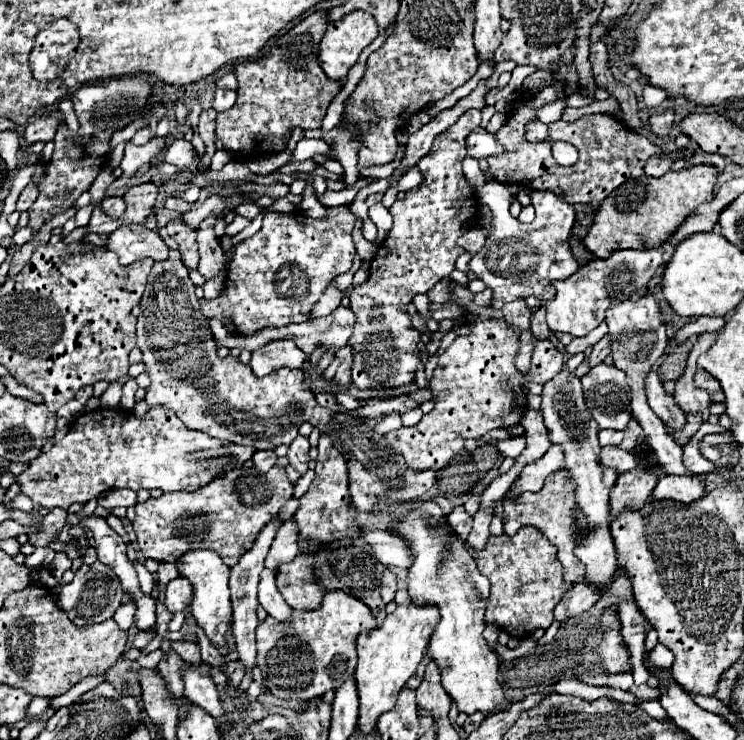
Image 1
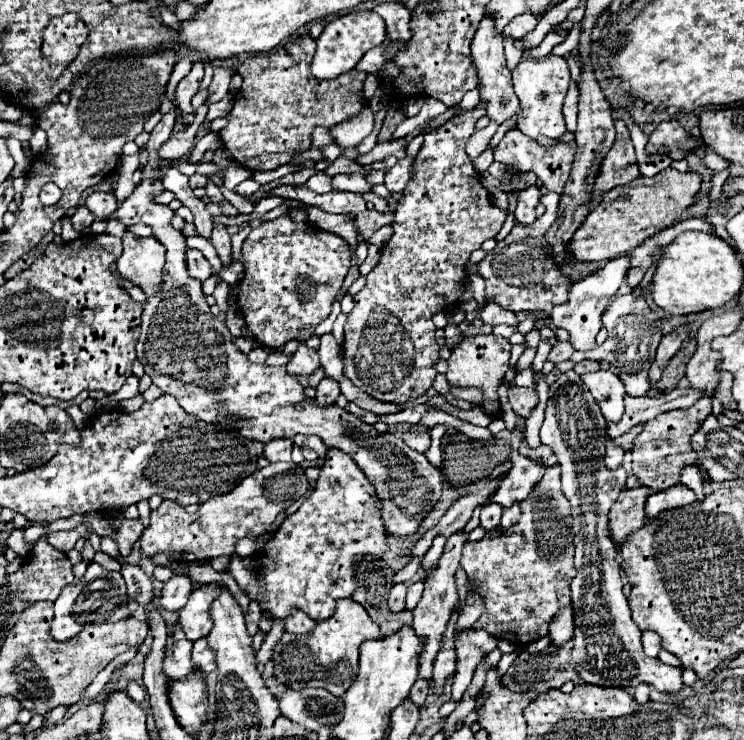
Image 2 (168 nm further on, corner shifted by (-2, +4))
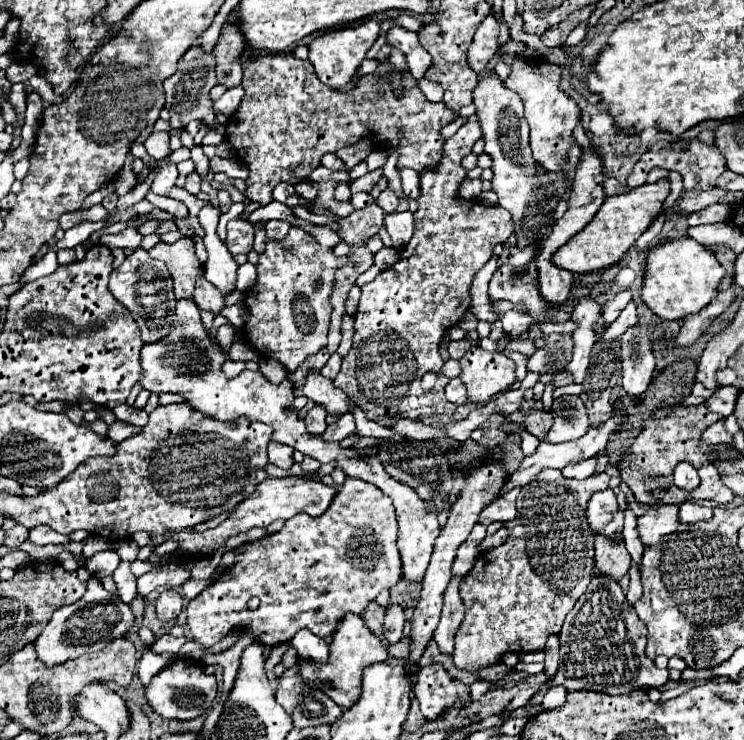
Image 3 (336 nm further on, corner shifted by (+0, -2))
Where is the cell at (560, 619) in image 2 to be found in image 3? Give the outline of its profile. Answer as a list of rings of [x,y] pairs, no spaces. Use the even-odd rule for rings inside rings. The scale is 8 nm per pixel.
[[[552,635],[548,639],[544,653],[546,653],[546,661],[544,661],[546,675],[548,677],[554,677],[554,673],[558,671],[558,635]]]

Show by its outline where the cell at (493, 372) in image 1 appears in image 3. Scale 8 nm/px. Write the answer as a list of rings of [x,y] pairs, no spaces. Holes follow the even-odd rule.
[[[472,347],[460,359],[460,367],[460,379],[476,405],[486,405],[496,393],[504,393],[516,381],[514,361],[502,353],[488,353],[482,347]]]

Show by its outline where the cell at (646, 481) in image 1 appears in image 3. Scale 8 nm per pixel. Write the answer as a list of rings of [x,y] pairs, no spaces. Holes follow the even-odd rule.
[[[596,535],[596,573],[606,573],[606,577],[620,581],[630,569],[630,555],[624,543],[614,543],[604,535]]]

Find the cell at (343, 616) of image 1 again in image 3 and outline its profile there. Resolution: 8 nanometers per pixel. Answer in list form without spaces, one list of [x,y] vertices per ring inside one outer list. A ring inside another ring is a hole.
[[[348,613],[340,625],[338,631],[334,633],[334,641],[330,645],[330,659],[328,663],[314,663],[314,661],[300,661],[300,673],[304,677],[304,681],[320,691],[324,691],[326,695],[330,695],[340,707],[348,709],[350,705],[354,705],[360,697],[362,691],[362,673],[368,665],[372,663],[384,663],[388,661],[390,655],[384,647],[384,643],[366,629],[364,621],[360,615]]]

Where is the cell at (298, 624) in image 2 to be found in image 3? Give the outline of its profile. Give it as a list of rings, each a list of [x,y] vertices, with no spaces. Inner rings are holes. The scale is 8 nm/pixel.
[[[302,629],[300,633],[296,633],[296,637],[292,639],[292,647],[298,651],[298,655],[304,661],[316,661],[316,663],[326,663],[328,655],[330,655],[330,647],[324,639],[316,637],[314,633],[310,633],[308,629]]]

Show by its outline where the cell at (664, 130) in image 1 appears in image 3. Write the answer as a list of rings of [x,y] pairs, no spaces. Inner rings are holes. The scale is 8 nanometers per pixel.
[[[698,139],[672,141],[672,143],[658,141],[634,165],[632,173],[626,179],[626,185],[628,187],[640,187],[640,185],[644,185],[650,169],[654,169],[654,167],[662,167],[662,169],[668,169],[668,171],[678,171],[682,175],[682,179],[684,179],[684,191],[694,191],[694,189],[708,191],[708,189],[712,189],[716,185],[716,179],[724,173],[726,161],[724,161],[724,157],[722,157],[722,153],[718,151],[716,145],[706,145],[706,143],[700,143]]]

